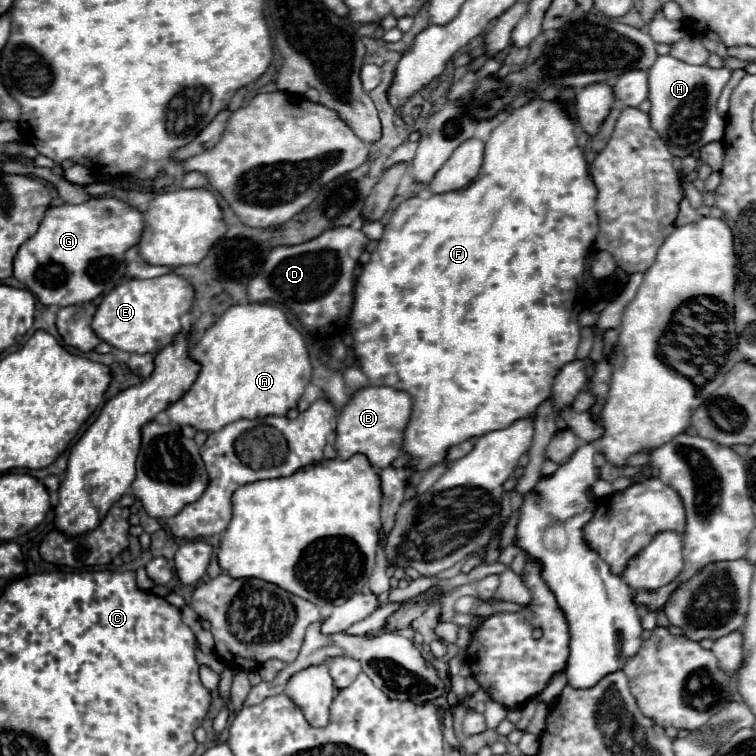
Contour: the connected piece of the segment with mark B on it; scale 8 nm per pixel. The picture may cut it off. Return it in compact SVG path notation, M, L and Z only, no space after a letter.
M388 386L360 388L344 406L336 426L336 450L340 458L366 454L374 468L386 468L402 452L402 434L412 410L412 398L406 392Z

